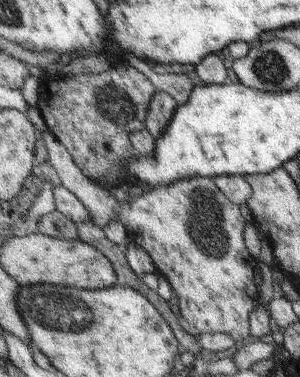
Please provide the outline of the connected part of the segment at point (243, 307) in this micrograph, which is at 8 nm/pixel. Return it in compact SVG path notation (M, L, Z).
M49 131L41 134L50 165L56 171L60 184L70 191L87 213L89 221L103 228L111 221L117 221L125 229L131 242L141 247L152 261L152 267L169 283L177 298L179 315L186 323L200 333L225 333L236 344L246 340L250 333L247 317L251 309L262 305L261 288L257 285L258 267L253 255L243 243L243 225L249 225L249 217L241 213L241 205L231 203L209 178L189 178L173 182L168 186L151 188L138 197L125 198L126 203L117 203L111 191L99 187L97 183L82 175L72 160L71 152L61 145Z

